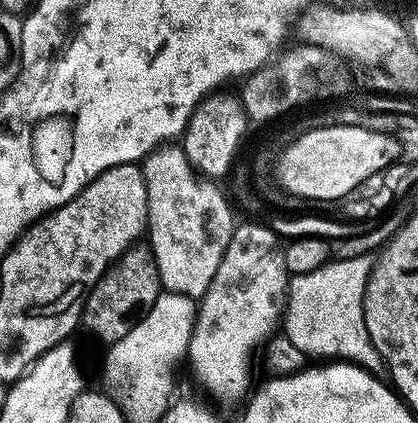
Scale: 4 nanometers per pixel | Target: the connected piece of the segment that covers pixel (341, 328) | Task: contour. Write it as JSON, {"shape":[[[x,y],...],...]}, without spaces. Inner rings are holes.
{"shape":[[[374,253],[356,255],[356,259],[331,259],[316,271],[289,278],[280,325],[284,336],[307,358],[349,361],[375,375],[383,372],[382,357],[370,341],[362,306],[375,260]]]}

